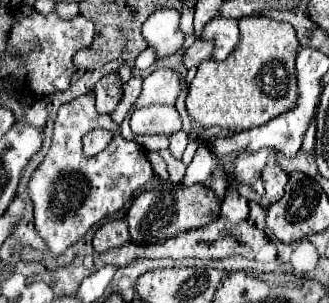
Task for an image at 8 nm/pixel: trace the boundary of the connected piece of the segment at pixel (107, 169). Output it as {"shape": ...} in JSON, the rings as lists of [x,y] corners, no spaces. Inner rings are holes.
{"shape":[[[93,92],[79,96],[77,100],[67,102],[59,108],[53,124],[51,148],[29,180],[27,194],[33,202],[35,230],[39,232],[53,256],[63,256],[65,250],[83,240],[83,236],[95,224],[103,222],[111,214],[117,214],[127,202],[147,190],[153,182],[155,172],[151,168],[145,148],[137,142],[125,140],[111,116],[101,116],[95,110]],[[95,128],[109,130],[113,138],[103,152],[87,158],[83,154],[81,140],[87,132]]]}

